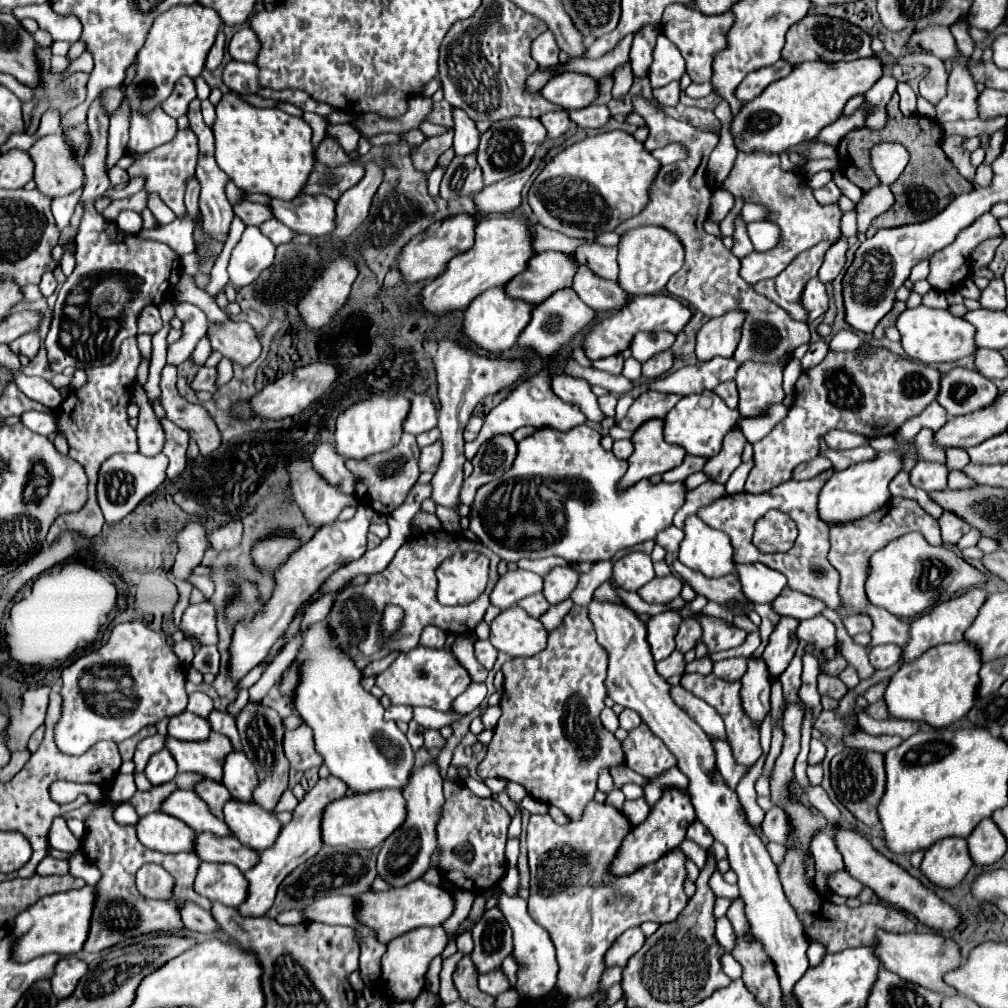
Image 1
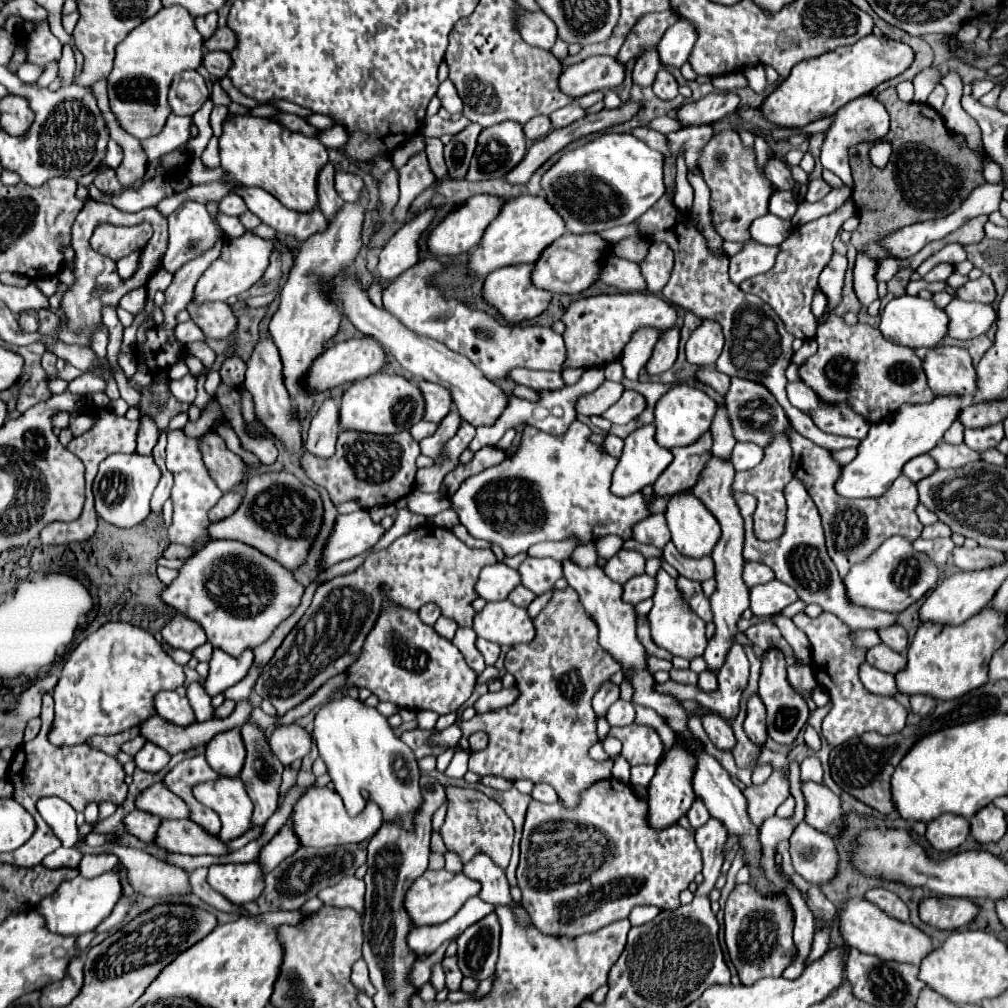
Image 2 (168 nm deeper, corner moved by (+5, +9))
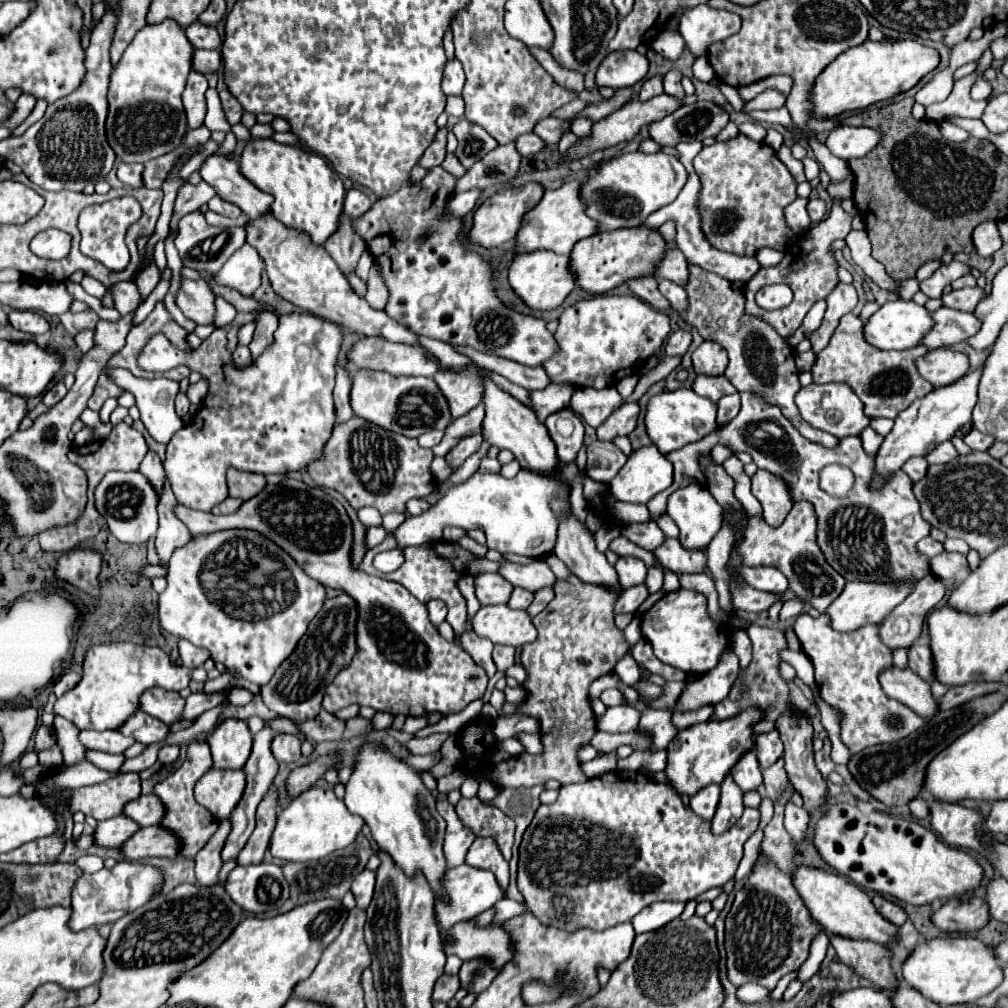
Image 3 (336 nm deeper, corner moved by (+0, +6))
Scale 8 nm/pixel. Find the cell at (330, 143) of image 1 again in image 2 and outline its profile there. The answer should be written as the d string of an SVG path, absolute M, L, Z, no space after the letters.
M328 163L326 169L322 169L322 179L318 179L318 195L320 195L320 211L326 217L326 221L334 219L338 209L344 205L340 195L334 189L334 167Z

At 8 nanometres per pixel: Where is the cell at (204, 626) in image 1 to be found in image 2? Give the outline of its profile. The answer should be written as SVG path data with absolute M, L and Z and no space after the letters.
M176 615L164 629L162 629L164 641L174 649L184 649L192 653L196 647L206 643L206 633L196 627L196 623L190 623L188 619L182 619L182 615Z

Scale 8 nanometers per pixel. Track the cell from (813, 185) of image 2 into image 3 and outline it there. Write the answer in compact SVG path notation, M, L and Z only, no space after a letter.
M811 198L809 204L807 204L807 212L809 212L813 224L817 224L819 220L823 220L825 210L827 210L827 204L821 198Z

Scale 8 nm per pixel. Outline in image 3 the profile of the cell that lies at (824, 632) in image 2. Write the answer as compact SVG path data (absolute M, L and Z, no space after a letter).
M799 614L793 630L801 642L803 652L813 662L815 682L819 684L819 692L823 688L823 700L843 714L841 740L853 754L871 744L901 740L925 724L919 714L901 702L887 698L887 694L881 690L877 676L885 666L891 666L893 662L891 650L879 640L875 624L863 626L863 630L837 632L831 628L831 618L825 614L819 618Z

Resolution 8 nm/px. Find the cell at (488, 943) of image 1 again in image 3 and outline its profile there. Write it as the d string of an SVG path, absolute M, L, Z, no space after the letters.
M475 958L475 962L463 962L459 970L461 988L465 988L467 992L475 992L475 994L481 994L493 982L495 976L497 976L495 970L491 970L487 962L479 962L479 958Z

